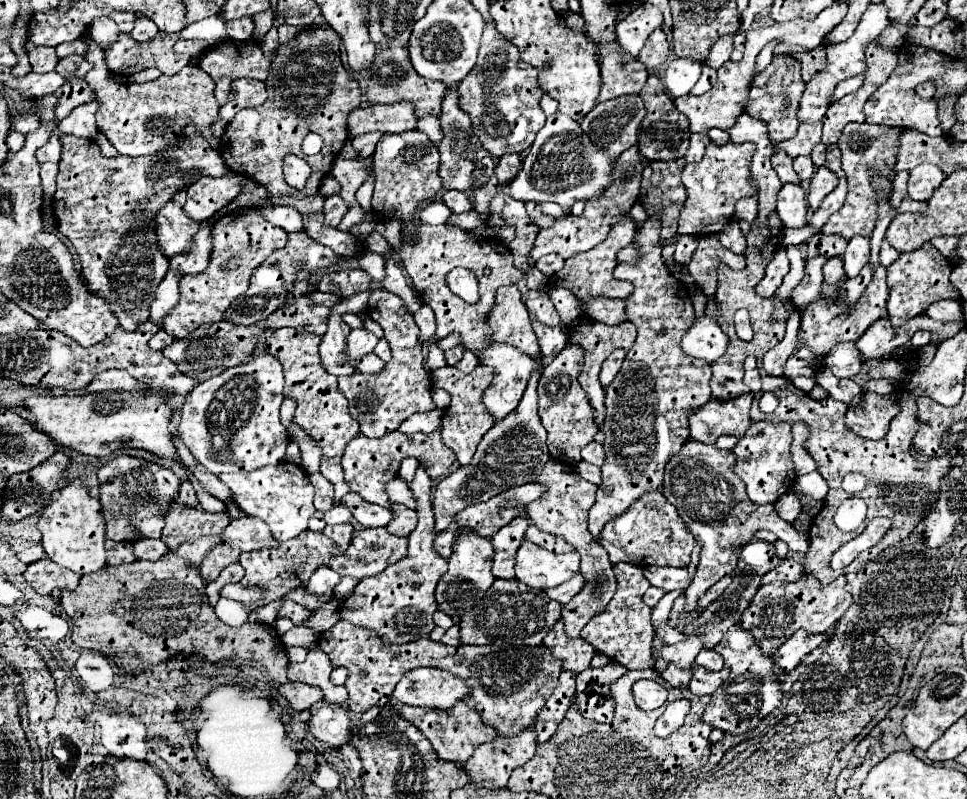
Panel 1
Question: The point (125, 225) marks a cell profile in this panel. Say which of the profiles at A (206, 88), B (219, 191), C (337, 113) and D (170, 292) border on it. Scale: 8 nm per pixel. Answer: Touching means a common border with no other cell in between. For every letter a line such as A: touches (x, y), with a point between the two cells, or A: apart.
A: touches (175, 145)
B: touches (214, 176)
C: touches (223, 160)
D: touches (154, 294)

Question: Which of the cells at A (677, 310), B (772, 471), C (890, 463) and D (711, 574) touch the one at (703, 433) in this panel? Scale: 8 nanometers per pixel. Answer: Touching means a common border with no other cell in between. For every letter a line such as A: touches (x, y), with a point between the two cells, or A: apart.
A: touches (691, 414)
B: touches (745, 431)
C: touches (750, 408)
D: touches (700, 442)

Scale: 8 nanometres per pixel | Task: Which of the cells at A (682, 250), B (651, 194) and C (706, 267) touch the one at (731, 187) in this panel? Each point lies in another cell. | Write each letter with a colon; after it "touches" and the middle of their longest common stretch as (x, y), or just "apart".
A: touches (691, 234)
B: touches (684, 202)
C: touches (707, 234)

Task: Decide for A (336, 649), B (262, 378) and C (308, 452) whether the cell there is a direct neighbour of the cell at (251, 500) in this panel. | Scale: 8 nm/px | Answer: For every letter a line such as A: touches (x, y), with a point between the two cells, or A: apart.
A: apart
B: touches (252, 470)
C: touches (304, 470)

